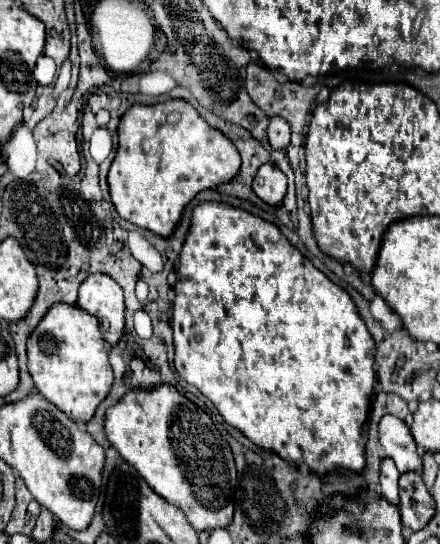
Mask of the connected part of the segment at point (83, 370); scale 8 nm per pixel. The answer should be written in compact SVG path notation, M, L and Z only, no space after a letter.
M70 304L52 306L28 338L28 368L38 392L74 422L90 422L114 384L98 318Z

